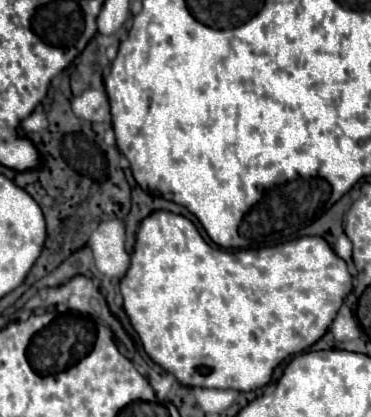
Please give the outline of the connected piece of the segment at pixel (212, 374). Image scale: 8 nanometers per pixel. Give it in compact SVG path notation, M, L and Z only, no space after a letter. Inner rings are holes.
M154 212L142 220L138 234L136 234L130 270L126 272L126 276L120 282L120 292L124 296L124 310L130 316L132 326L140 334L144 350L148 352L148 356L154 362L164 366L166 372L172 372L184 386L234 388L240 392L248 392L248 390L266 386L272 378L274 368L280 362L284 362L292 354L298 354L298 352L310 348L316 340L320 340L326 334L328 326L332 324L336 312L344 304L344 298L350 294L350 290L352 290L352 276L348 272L346 262L340 256L336 256L332 246L320 236L304 236L294 242L284 242L278 246L256 248L256 250L224 250L224 248L214 248L214 246L206 244L206 240L200 236L198 228L188 218L172 214L172 212Z

